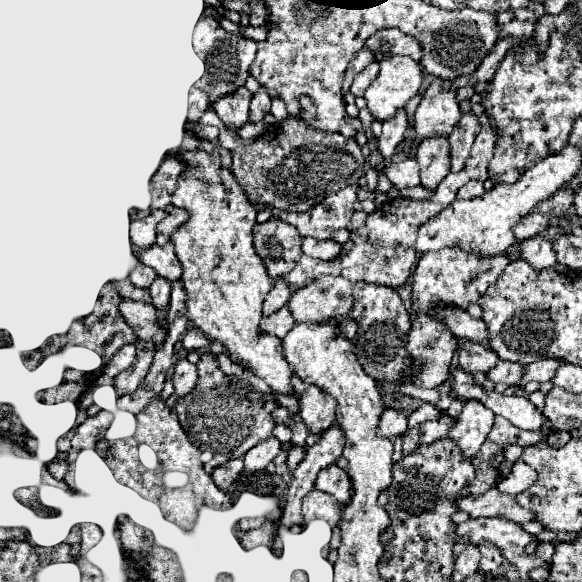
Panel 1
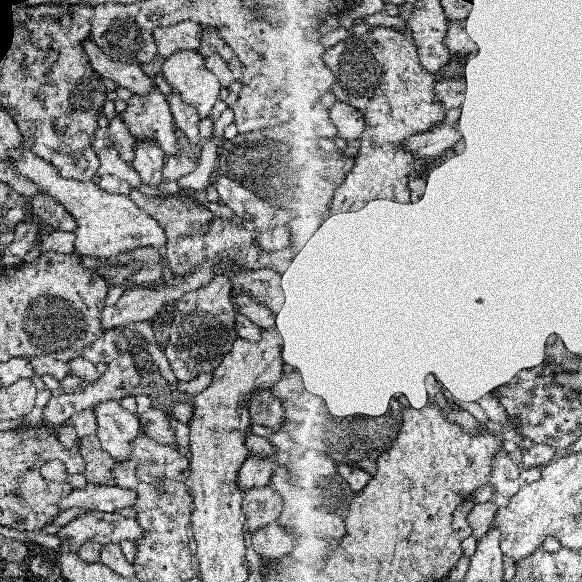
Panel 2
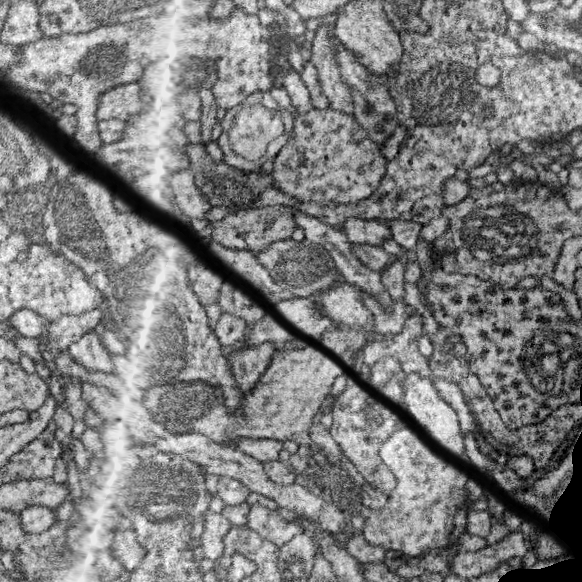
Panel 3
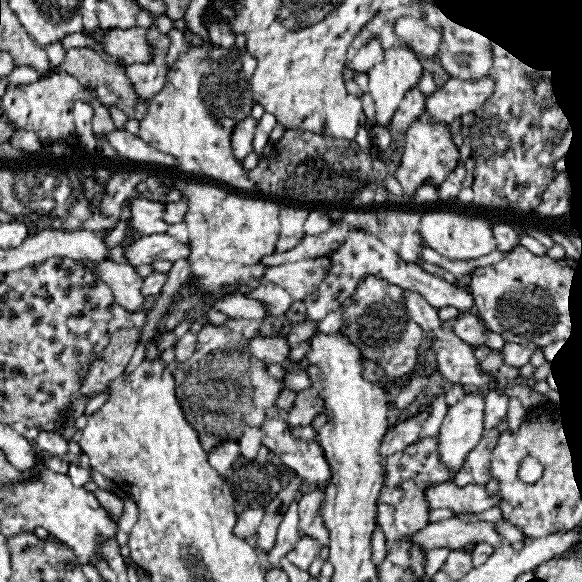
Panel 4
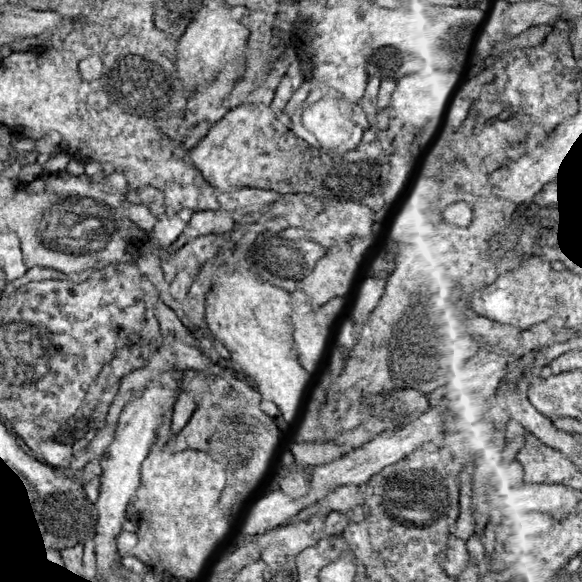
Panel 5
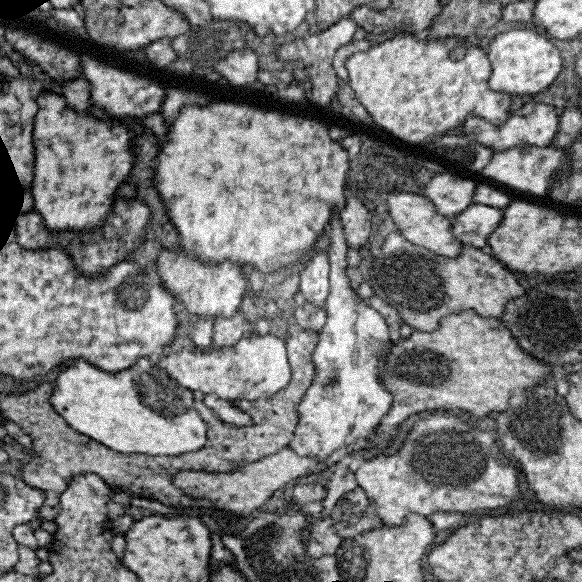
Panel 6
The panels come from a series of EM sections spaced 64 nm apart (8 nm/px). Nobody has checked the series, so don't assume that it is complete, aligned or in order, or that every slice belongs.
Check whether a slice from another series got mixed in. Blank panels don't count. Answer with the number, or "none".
6

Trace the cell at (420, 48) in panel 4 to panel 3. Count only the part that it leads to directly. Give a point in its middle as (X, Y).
(197, 75)

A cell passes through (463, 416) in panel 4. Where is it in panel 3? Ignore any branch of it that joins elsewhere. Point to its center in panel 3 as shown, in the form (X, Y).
(88, 351)

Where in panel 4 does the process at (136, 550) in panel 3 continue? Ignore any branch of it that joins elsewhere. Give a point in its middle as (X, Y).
(460, 562)

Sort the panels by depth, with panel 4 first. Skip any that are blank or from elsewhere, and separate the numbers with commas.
4, 2, 1, 5, 3

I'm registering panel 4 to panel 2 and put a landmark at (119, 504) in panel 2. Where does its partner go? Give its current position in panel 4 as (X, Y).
(453, 506)

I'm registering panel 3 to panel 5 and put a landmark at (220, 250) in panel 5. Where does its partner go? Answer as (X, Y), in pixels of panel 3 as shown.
(359, 261)

